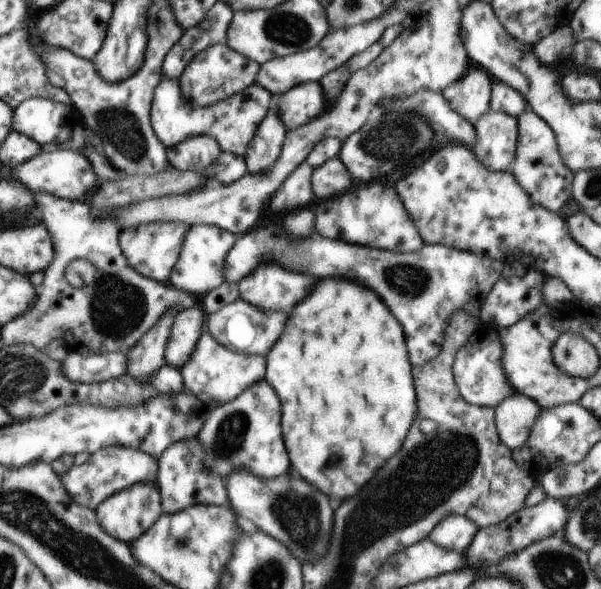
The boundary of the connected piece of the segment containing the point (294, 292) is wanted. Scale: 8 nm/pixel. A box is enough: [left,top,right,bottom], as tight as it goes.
[238,263,316,311]

